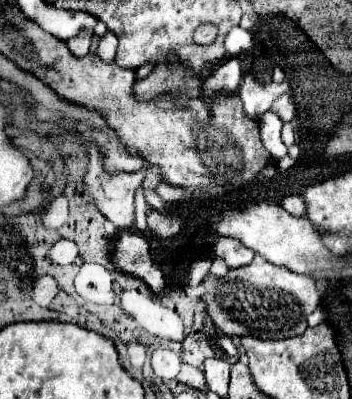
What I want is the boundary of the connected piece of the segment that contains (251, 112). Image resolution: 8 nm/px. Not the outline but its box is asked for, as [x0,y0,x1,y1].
[239,75,291,119]

